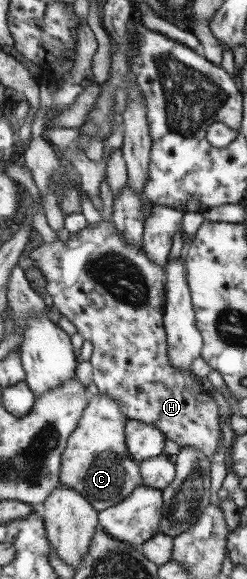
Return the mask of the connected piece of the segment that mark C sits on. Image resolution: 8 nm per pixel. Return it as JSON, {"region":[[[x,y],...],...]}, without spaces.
{"region":[[[96,394],[89,399],[79,427],[68,439],[63,453],[60,483],[76,488],[99,511],[123,502],[134,490],[143,486],[144,476],[140,464],[132,458],[126,439],[128,417],[122,412],[120,402],[108,394]]]}

